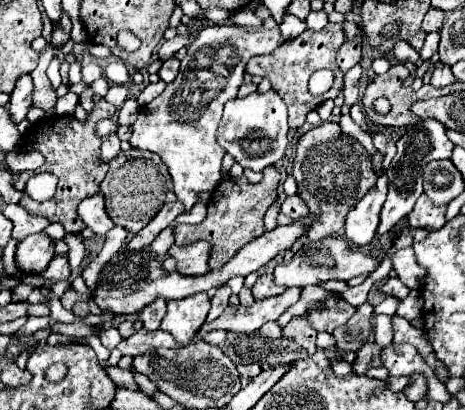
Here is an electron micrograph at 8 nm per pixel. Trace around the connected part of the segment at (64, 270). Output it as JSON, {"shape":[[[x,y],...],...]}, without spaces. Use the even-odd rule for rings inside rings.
{"shape":[[[55,254],[53,260],[51,260],[51,264],[47,266],[47,270],[41,276],[57,282],[57,280],[67,280],[69,274],[71,274],[71,268],[69,268],[67,254]]]}

